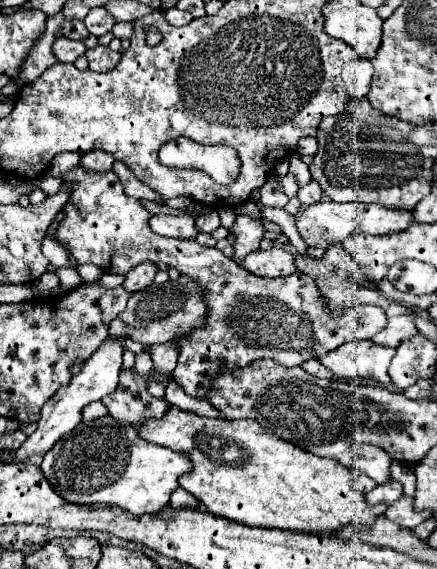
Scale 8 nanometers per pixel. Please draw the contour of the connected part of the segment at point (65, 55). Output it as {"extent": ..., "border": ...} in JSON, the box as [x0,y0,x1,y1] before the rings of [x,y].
{"extent":[52,38,86,62],"border":[[[58,38],[52,44],[52,52],[56,56],[58,62],[74,62],[78,56],[82,56],[86,52],[86,46],[78,40],[70,40],[70,38]]]}

